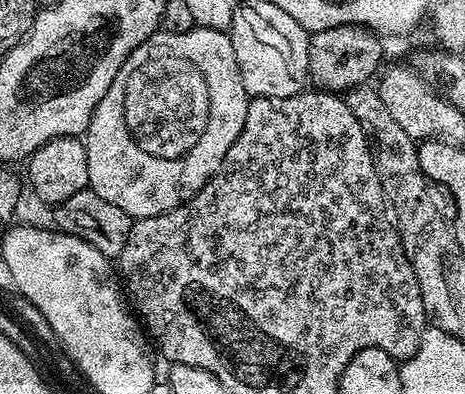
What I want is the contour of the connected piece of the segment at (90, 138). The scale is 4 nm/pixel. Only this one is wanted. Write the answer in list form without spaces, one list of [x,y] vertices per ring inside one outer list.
[[[195,27],[187,31],[184,37],[170,37],[168,35],[154,35],[146,39],[135,51],[131,51],[129,60],[119,67],[119,75],[107,87],[107,95],[99,99],[93,109],[91,123],[87,130],[87,163],[89,164],[89,188],[99,195],[99,199],[107,199],[107,203],[115,203],[119,211],[128,213],[130,217],[151,217],[154,213],[166,213],[175,207],[193,200],[194,195],[204,187],[217,173],[225,158],[225,150],[231,147],[235,139],[241,134],[241,123],[247,115],[250,96],[241,88],[239,67],[233,62],[233,48],[231,39],[225,33],[214,29]]]

